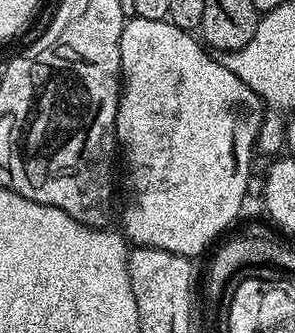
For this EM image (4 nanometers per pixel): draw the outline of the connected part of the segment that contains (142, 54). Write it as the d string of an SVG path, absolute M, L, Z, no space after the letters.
M133 16L125 23L121 37L123 85L117 105L117 141L123 147L123 162L125 158L133 185L133 195L125 206L123 234L134 247L150 246L196 259L196 254L208 251L230 229L228 226L236 220L245 202L249 165L267 110L261 97L228 70L224 61L216 62L212 56L190 31L181 30L174 22Z

